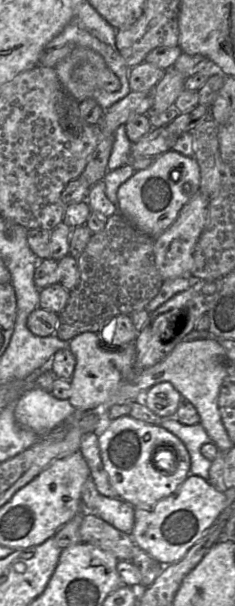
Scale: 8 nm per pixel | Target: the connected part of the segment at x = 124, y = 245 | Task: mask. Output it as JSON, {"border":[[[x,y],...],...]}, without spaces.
{"border":[[[119,211],[106,219],[102,231],[92,234],[81,255],[77,258],[79,282],[69,292],[65,308],[58,314],[59,323],[55,335],[66,342],[83,332],[99,332],[112,318],[145,309],[158,294],[163,279],[156,267],[154,257],[155,238],[138,230]]]}

